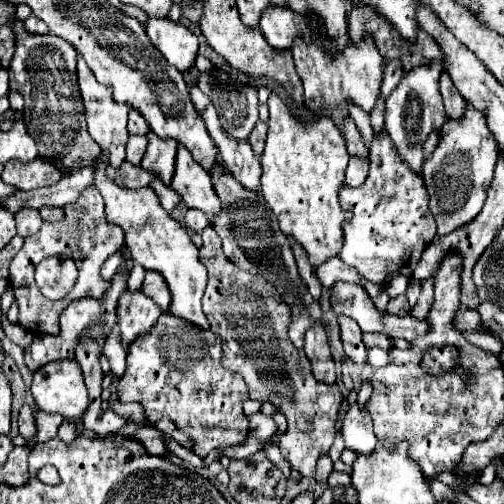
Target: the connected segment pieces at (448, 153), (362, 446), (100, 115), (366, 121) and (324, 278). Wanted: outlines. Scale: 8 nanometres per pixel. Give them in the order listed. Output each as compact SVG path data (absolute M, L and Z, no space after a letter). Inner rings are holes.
M469 106L461 120L447 120L443 124L439 146L423 166L423 182L429 192L429 210L435 216L437 234L449 234L465 226L481 212L497 158L495 136L487 128L485 116L475 108Z
M357 404L349 406L345 420L343 420L341 434L345 440L345 448L353 450L355 454L369 454L369 452L373 452L373 448L377 444L369 412L365 412L365 408L361 408Z
M79 62L79 88L81 88L81 98L85 104L85 116L87 116L87 132L91 134L91 138L101 146L101 150L105 150L109 154L109 164L113 168L119 168L121 162L125 160L125 146L127 146L127 114L129 114L129 106L125 104L117 104L111 98L111 88L103 86L95 80L93 72L89 72L89 66L85 62Z
M354 104L348 106L349 116L354 120L359 132L362 135L365 146L369 149L373 140L373 131L370 125L370 114L361 110Z
M331 258L325 264L317 266L315 274L319 276L319 280L321 280L321 284L325 288L333 288L335 282L351 282L351 284L361 284L363 282L363 278L359 276L359 272L355 268L349 268L339 258Z

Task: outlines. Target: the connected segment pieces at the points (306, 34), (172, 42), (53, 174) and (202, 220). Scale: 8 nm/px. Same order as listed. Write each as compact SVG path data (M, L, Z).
M271 8L263 14L259 28L265 34L269 46L277 50L289 50L295 38L303 38L307 44L313 42L311 28L305 16L297 16L289 8Z
M149 18L145 32L169 66L187 72L195 64L199 52L197 36L193 36L183 24L169 22L167 18Z
M39 158L35 162L23 164L19 160L11 160L5 164L1 180L17 190L33 190L33 188L43 188L43 186L53 186L61 180L63 172L51 164L51 162L41 162Z
M187 210L183 224L191 232L201 232L209 224L209 218L201 210Z

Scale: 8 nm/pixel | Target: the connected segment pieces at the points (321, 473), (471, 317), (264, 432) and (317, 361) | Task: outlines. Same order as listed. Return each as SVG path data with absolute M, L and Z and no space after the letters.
M321 456L319 462L317 462L317 474L315 474L315 480L317 480L317 482L327 482L331 470L333 470L333 462L329 460L329 456Z
M461 310L461 312L457 312L457 316L455 316L455 326L457 326L457 330L465 330L465 332L473 332L473 330L479 330L479 332L483 332L485 334L485 328L481 326L481 320L479 320L479 314L475 312L475 310Z
M261 412L253 414L253 416L249 418L249 424L251 424L251 426L249 426L249 432L261 443L269 440L271 434L275 432L275 428L277 428L277 424L275 424L271 418L263 416Z
M313 324L305 332L305 356L311 362L311 372L317 382L335 384L335 364L331 358L331 350L327 344L327 334L321 324Z

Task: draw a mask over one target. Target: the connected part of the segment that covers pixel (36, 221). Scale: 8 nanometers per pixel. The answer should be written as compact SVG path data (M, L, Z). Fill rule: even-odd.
M23 208L21 212L15 214L15 220L17 220L17 234L23 238L37 234L43 224L43 218L33 208Z

